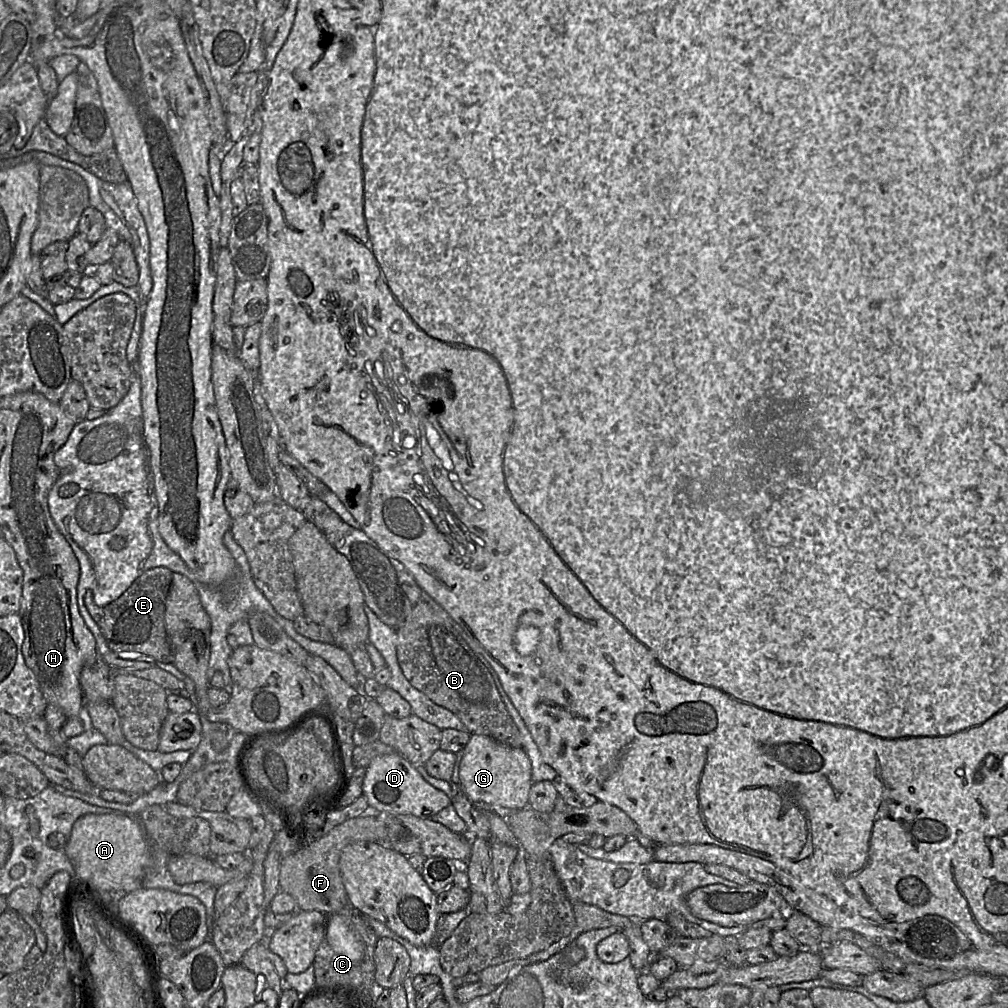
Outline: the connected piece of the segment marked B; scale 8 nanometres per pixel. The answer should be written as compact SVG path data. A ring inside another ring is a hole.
M423 593L405 622L397 629L396 656L409 683L435 704L454 713L470 734L480 734L514 748L522 748L521 735L506 710L484 657L451 630L451 617Z

